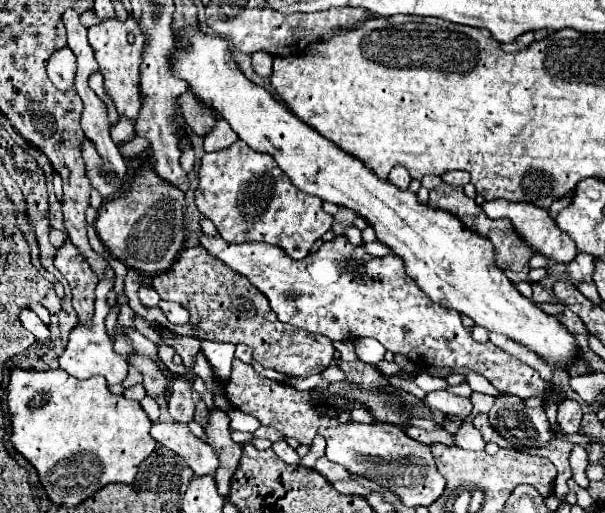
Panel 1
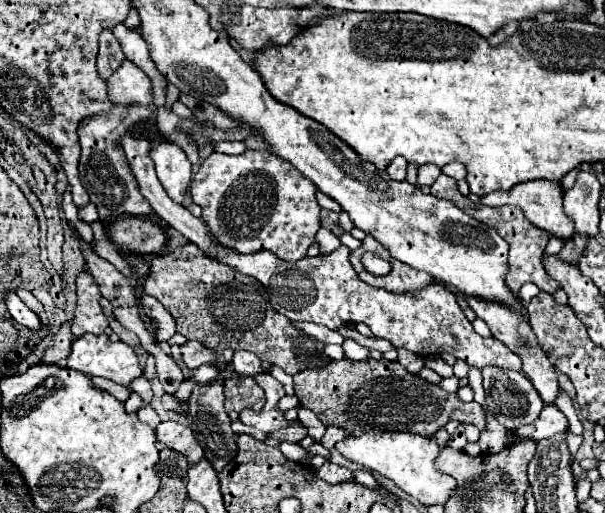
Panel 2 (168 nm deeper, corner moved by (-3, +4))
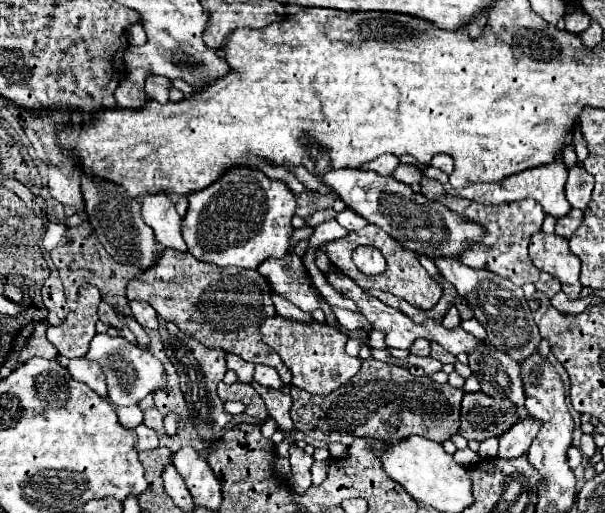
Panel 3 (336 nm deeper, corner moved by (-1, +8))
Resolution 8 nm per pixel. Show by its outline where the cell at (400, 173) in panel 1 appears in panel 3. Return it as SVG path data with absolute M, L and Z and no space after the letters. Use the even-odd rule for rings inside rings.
M381 155L381 157L369 161L365 167L361 165L359 169L363 169L363 171L375 171L379 175L391 175L397 165L399 165L399 159L395 155Z

